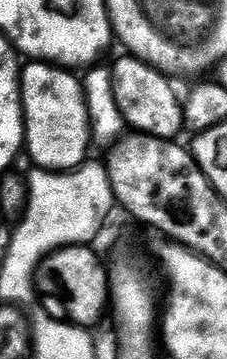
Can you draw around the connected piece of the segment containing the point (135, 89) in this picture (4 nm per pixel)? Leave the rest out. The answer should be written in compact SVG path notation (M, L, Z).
M132 55L124 56L111 65L111 72L115 103L119 103L119 111L126 126L130 130L145 133L149 137L158 137L164 141L180 138L181 129L186 128L185 110L182 98L180 96L177 98L177 93L173 90L174 82L145 61L140 61Z

